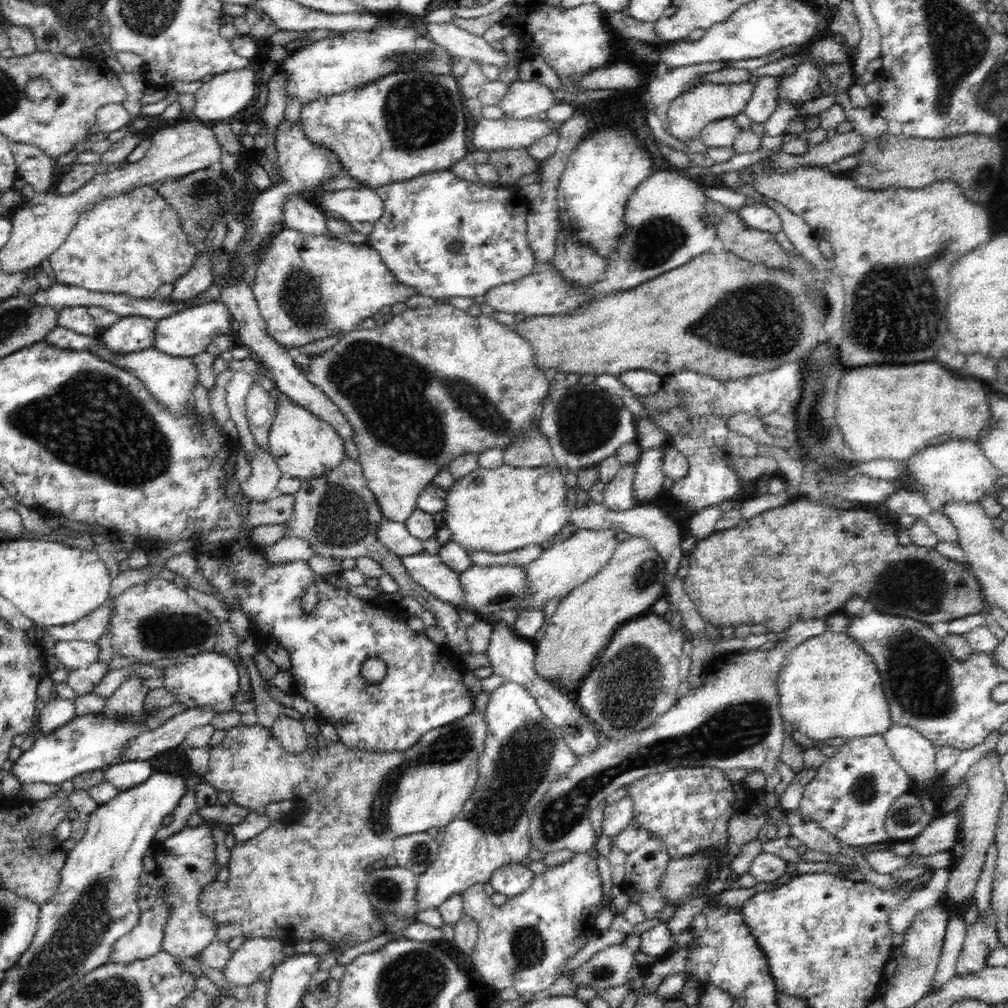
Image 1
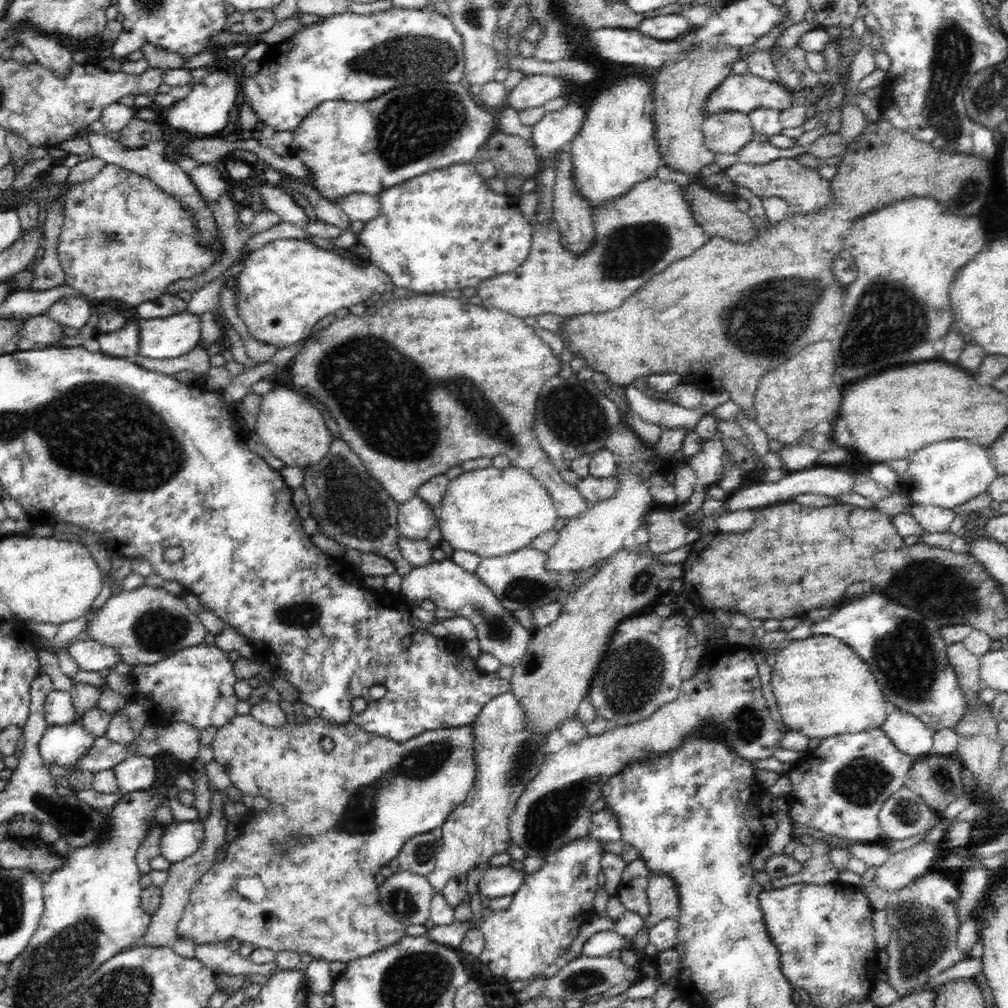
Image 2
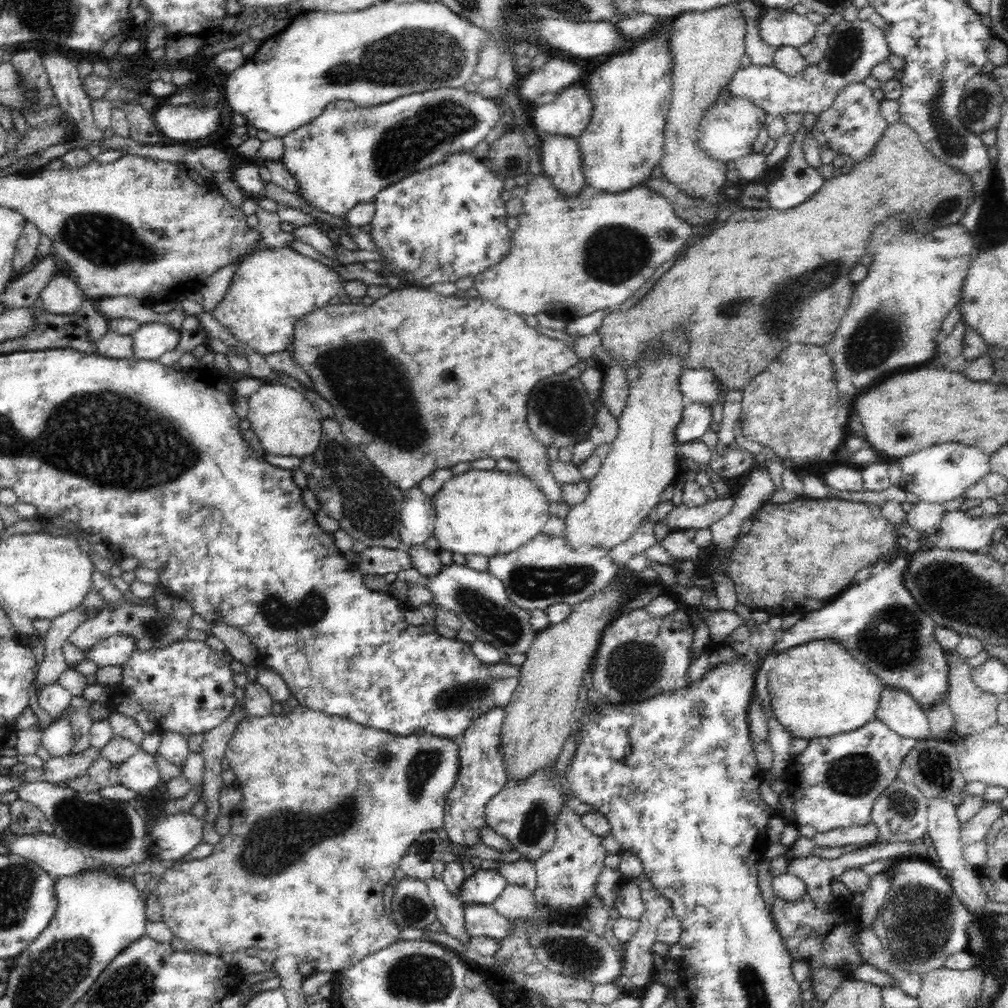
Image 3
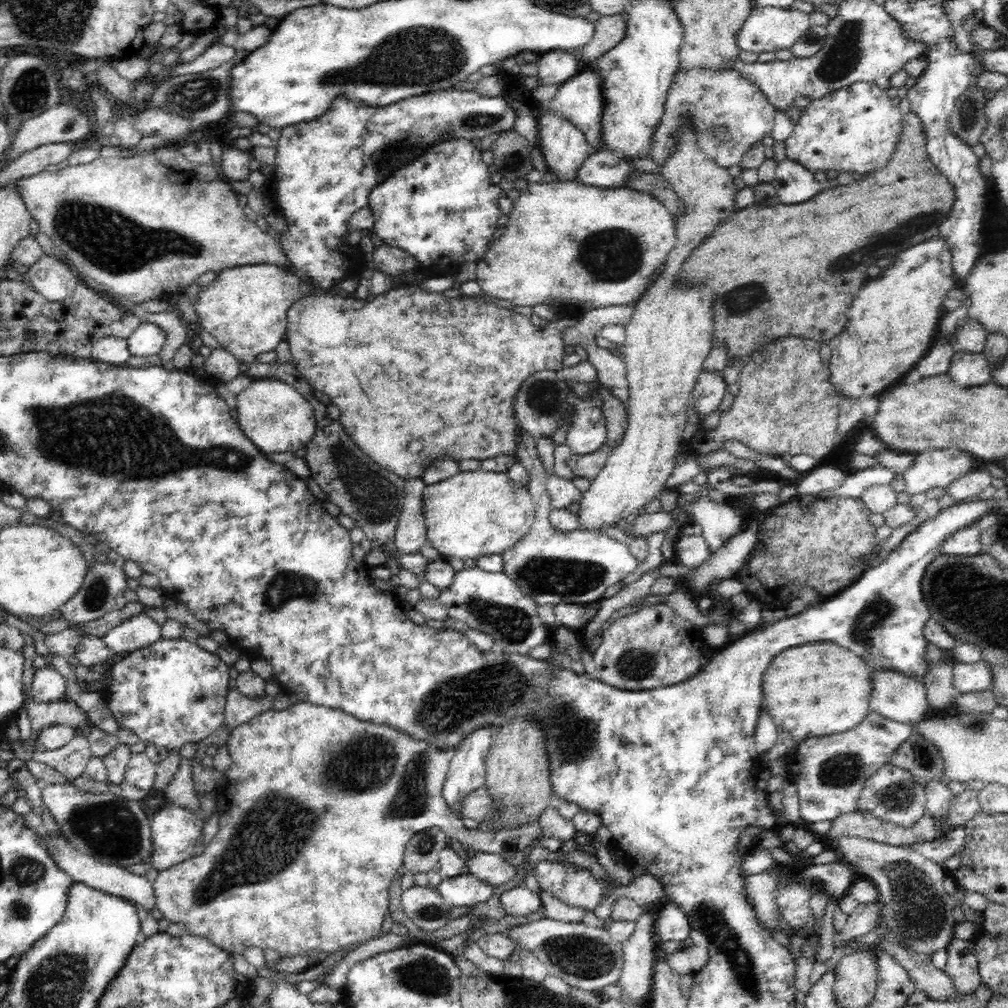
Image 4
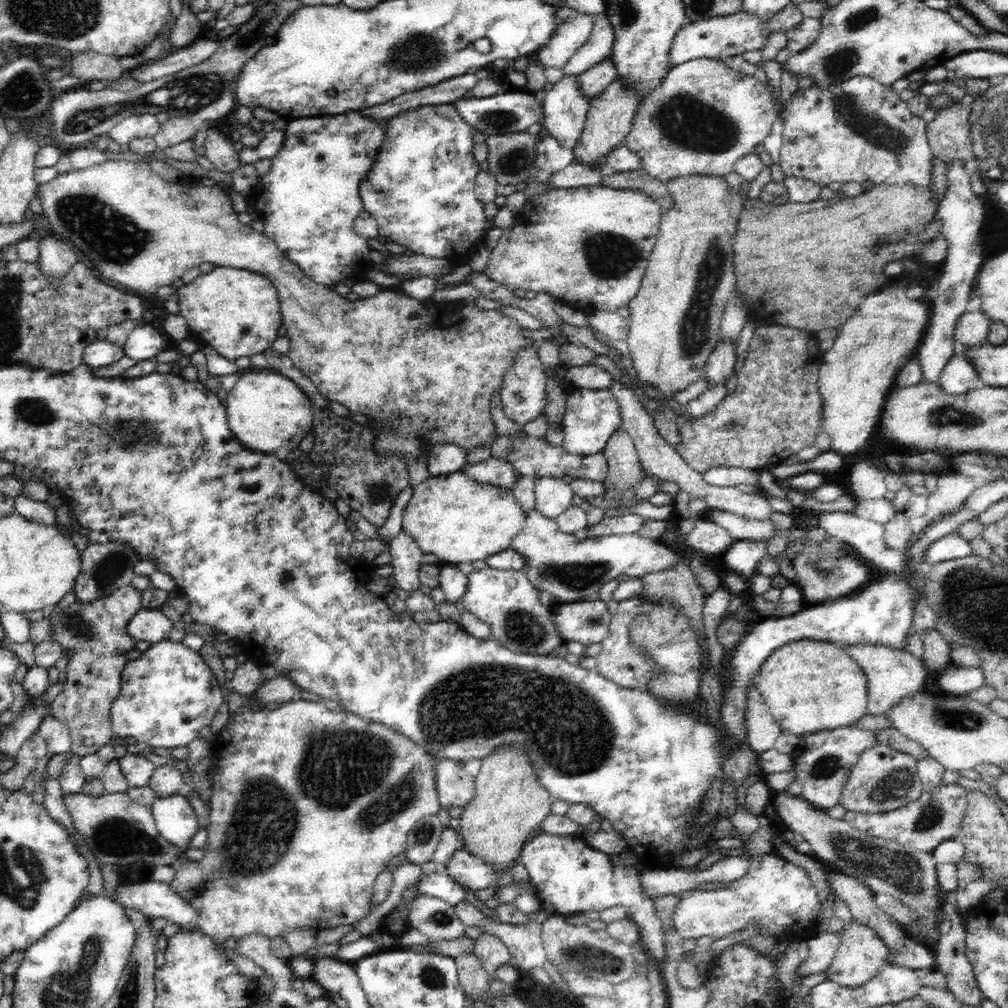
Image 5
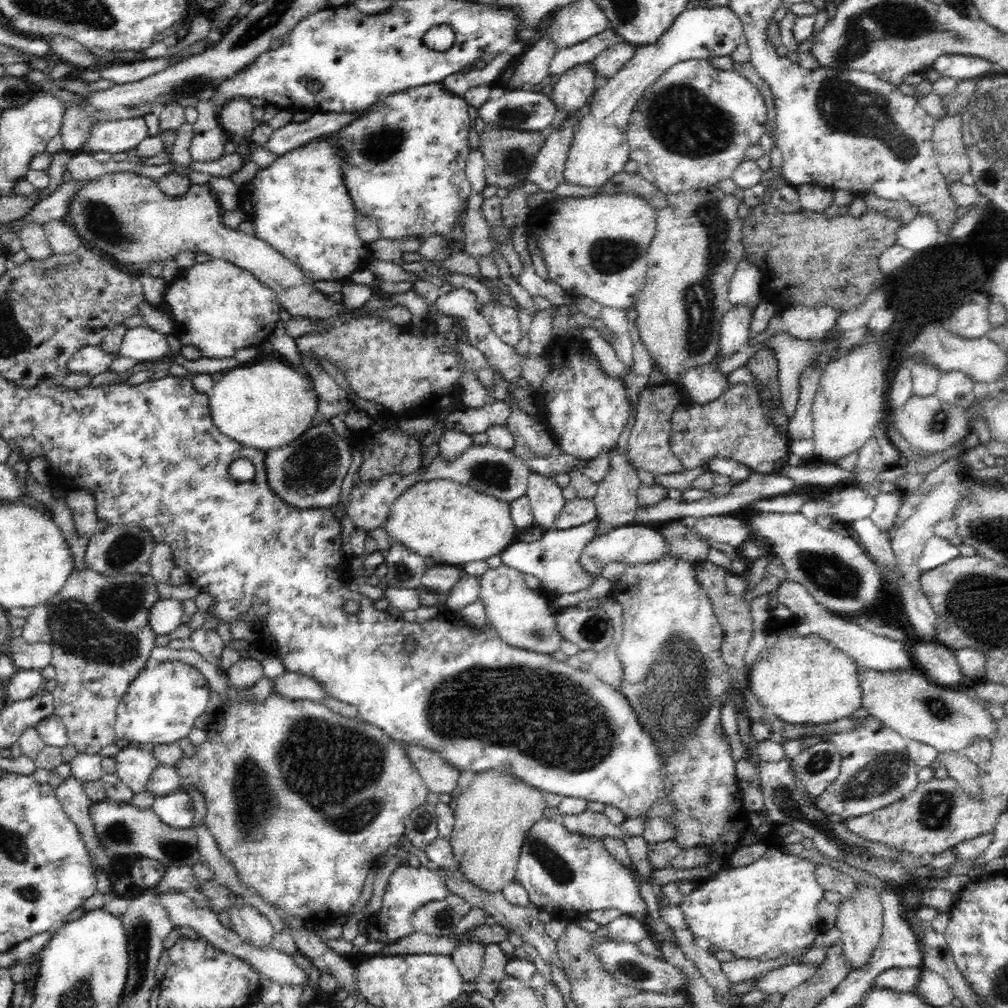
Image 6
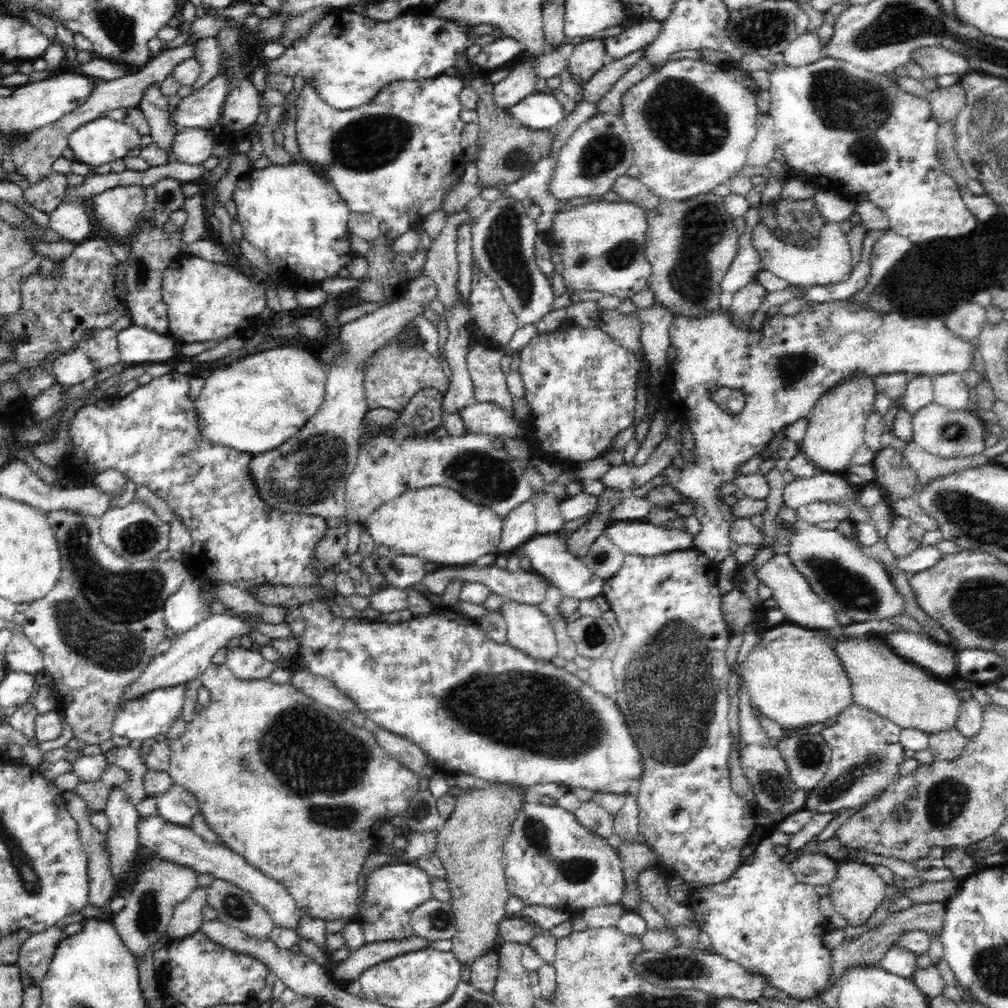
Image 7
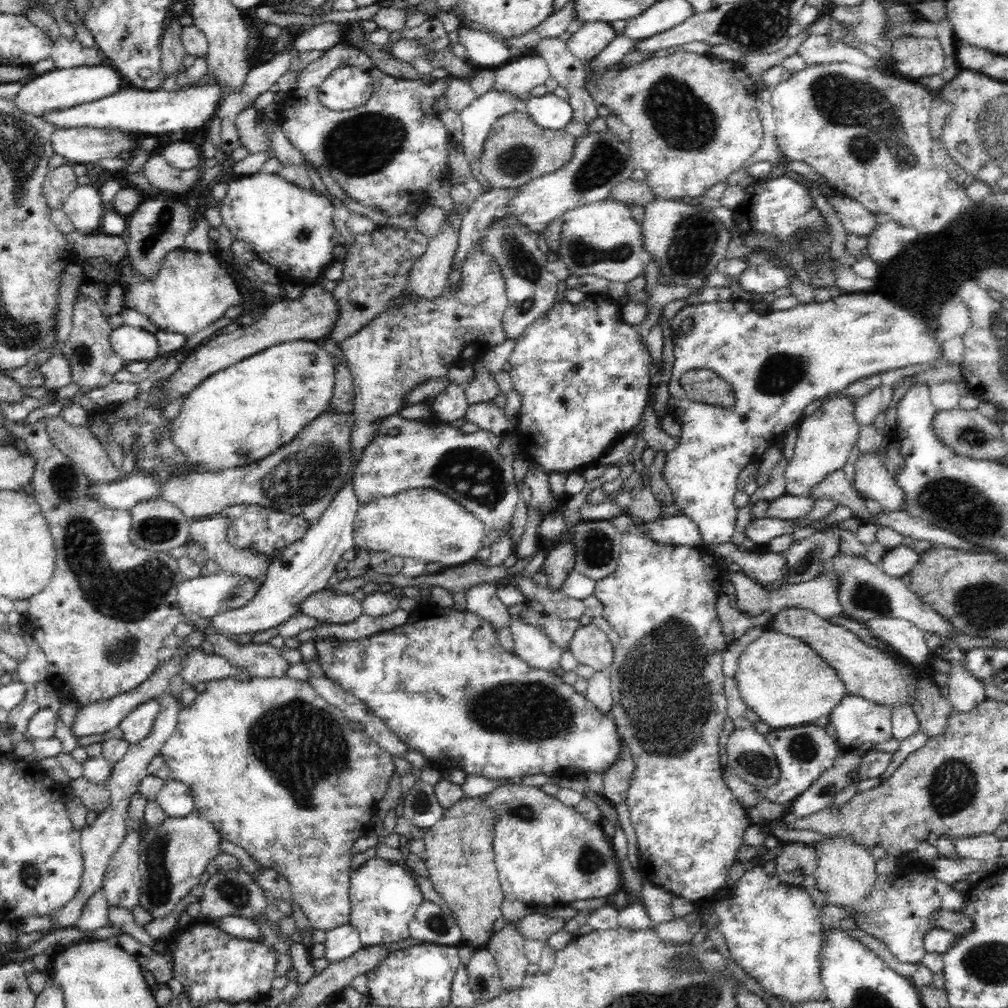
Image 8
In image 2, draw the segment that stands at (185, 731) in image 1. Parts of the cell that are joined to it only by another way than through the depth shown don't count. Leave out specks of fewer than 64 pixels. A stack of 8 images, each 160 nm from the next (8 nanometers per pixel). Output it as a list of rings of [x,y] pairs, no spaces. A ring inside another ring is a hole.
[[[102,736],[102,738],[95,739],[90,753],[67,772],[98,773],[114,769],[114,766],[117,766],[123,759],[138,754],[136,742],[133,741],[128,746],[119,746],[111,742],[106,736]]]

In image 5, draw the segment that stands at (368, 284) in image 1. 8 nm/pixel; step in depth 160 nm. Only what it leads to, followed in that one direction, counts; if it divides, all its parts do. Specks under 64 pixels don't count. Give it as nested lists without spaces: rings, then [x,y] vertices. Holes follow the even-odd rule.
[[[216,266],[209,274],[198,276],[191,284],[184,284],[178,290],[180,315],[186,319],[188,339],[199,344],[212,346],[218,354],[235,361],[240,356],[254,356],[271,348],[283,325],[281,305],[276,288],[260,274],[244,269],[230,269]]]

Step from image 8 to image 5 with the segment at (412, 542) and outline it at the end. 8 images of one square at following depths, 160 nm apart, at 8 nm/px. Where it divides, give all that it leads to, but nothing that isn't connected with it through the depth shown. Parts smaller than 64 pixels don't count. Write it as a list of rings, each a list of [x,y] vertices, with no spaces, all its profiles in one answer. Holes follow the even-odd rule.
[[[462,471],[428,476],[416,484],[404,510],[402,530],[414,538],[422,552],[434,554],[440,564],[448,565],[486,560],[511,548],[527,517],[510,488],[480,482]]]

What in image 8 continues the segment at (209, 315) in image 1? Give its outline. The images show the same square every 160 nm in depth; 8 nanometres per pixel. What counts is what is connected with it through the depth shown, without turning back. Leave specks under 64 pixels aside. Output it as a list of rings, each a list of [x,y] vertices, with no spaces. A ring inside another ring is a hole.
[[[120,326],[113,330],[110,336],[110,343],[114,352],[129,362],[136,360],[153,361],[162,355],[159,341],[155,334],[132,326]]]

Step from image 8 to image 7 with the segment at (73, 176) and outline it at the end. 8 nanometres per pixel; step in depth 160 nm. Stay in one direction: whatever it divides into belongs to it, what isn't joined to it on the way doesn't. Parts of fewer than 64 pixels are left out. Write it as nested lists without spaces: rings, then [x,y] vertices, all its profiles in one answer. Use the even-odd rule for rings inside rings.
[[[51,171],[44,180],[31,184],[23,192],[24,202],[36,210],[51,213],[61,203],[67,186],[65,174]]]

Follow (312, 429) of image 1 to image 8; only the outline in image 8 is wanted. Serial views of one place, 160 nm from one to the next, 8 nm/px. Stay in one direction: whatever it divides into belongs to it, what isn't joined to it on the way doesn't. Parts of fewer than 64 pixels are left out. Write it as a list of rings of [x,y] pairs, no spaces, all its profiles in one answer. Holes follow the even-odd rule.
[[[300,339],[270,346],[211,374],[187,395],[182,408],[172,420],[170,437],[174,446],[186,455],[186,460],[198,467],[198,471],[206,472],[246,466],[270,456],[274,450],[294,440],[310,421],[330,406],[335,364],[336,357],[322,347],[321,341]]]

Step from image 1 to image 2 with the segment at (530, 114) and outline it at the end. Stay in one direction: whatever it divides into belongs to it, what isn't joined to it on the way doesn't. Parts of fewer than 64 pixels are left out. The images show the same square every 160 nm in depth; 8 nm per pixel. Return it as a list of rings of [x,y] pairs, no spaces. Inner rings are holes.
[[[530,74],[507,94],[506,104],[514,110],[538,108],[562,94],[562,80],[545,74]]]

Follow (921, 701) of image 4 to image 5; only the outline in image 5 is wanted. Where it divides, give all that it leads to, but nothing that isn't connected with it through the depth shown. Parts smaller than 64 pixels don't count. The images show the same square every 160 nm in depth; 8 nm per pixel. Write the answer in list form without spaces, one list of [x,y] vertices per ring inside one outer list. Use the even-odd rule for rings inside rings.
[[[854,644],[844,648],[852,658],[856,658],[867,676],[867,708],[866,712],[873,715],[884,715],[898,700],[914,696],[931,686],[929,672],[923,661],[905,650],[898,650],[885,644]]]

